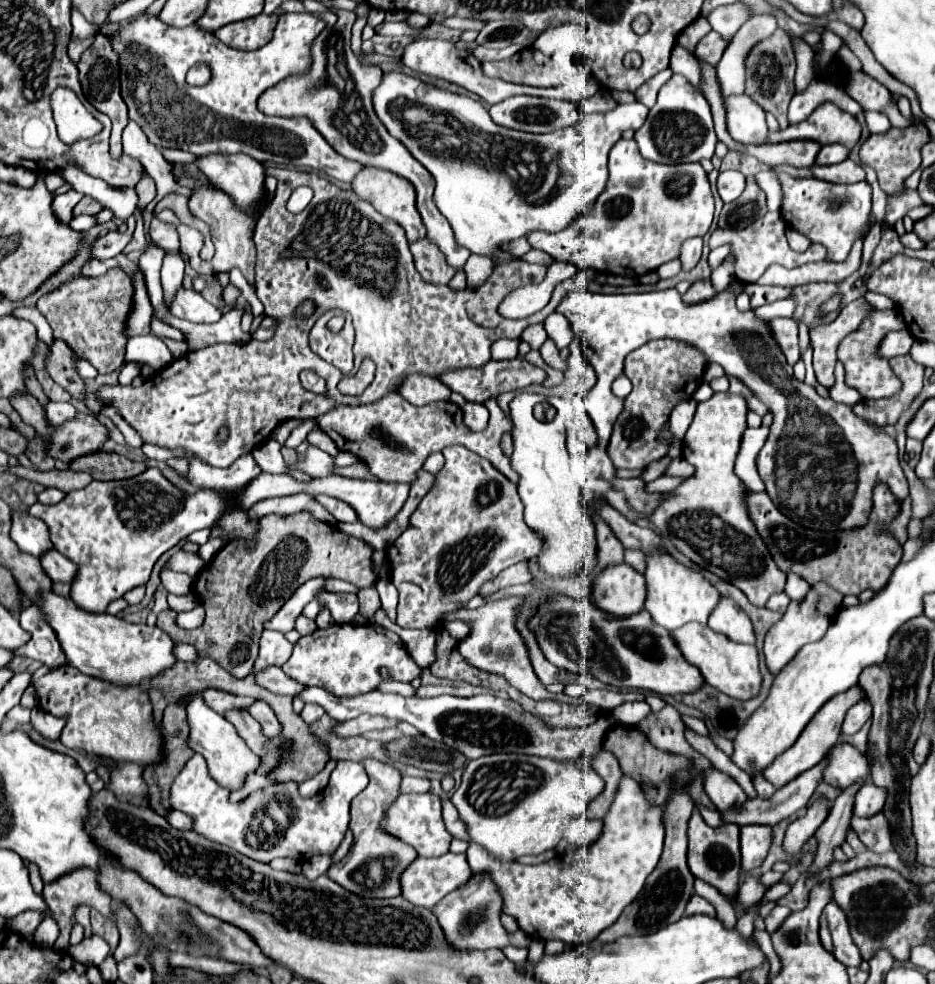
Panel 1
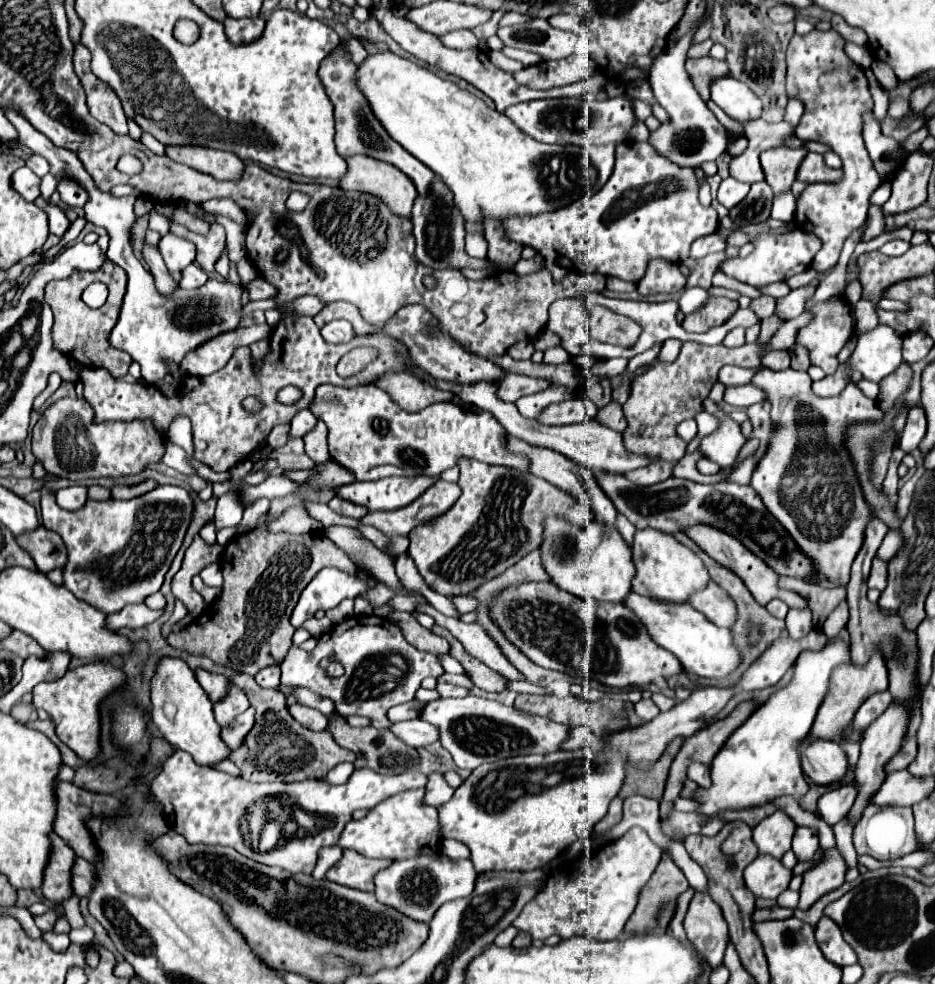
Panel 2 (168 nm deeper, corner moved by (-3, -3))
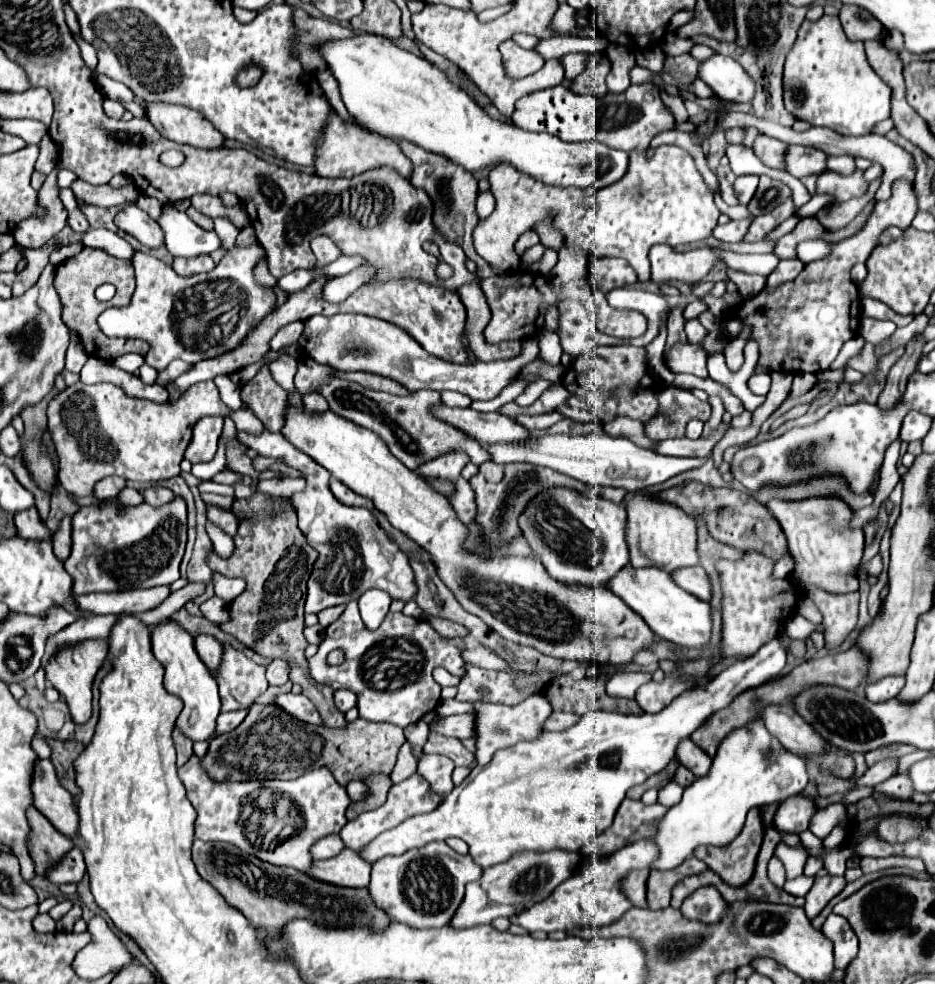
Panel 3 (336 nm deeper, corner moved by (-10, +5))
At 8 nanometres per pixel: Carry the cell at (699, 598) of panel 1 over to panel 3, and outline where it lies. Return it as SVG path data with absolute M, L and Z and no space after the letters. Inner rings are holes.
M648 490L634 492L630 502L626 504L626 544L630 548L632 566L660 566L664 572L672 572L680 566L696 566L696 522L686 516L674 504L666 504L664 500L654 500L654 494Z

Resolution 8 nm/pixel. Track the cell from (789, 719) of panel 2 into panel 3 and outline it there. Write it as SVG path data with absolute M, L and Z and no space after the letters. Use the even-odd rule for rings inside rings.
M760 720L730 732L720 744L710 772L688 786L682 800L654 826L656 832L652 840L658 844L658 860L650 868L670 870L690 858L698 846L724 846L732 842L738 832L742 832L750 808L768 806L788 796L802 794L808 782L810 774L806 772L806 764L782 748ZM768 752L772 752L772 758L766 758Z

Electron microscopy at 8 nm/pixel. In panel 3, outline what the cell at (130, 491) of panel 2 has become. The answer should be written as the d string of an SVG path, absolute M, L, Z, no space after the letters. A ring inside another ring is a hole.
M148 488L148 490L142 490L142 494L150 506L162 506L174 500L174 494L168 488Z

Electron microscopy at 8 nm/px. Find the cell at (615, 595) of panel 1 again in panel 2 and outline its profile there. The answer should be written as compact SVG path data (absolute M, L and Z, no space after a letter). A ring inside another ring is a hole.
M557 516L545 520L541 558L551 580L579 598L591 596L595 600L623 604L631 594L631 580L635 578L631 548L623 542L615 528L605 528L605 524L591 522L587 528L575 528Z

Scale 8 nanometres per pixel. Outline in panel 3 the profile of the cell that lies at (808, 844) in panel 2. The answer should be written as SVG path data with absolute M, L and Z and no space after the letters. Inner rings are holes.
M830 804L826 808L820 808L810 822L810 832L818 838L824 838L838 822L842 822L842 818L846 818L846 808L842 804Z

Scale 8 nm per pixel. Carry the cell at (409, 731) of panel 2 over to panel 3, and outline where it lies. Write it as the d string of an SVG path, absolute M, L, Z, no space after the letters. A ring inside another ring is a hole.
M474 714L446 716L444 720L432 726L432 732L442 736L454 736L454 738L470 738L474 736Z

